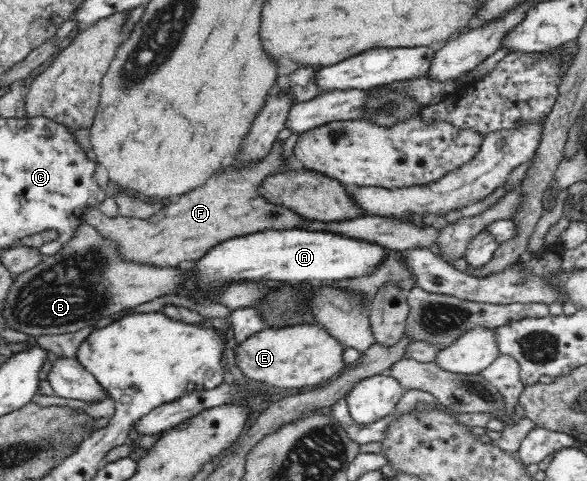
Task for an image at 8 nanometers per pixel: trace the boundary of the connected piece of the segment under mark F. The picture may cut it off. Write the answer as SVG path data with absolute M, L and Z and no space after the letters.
M273 145L262 163L236 173L232 169L226 169L216 177L212 175L212 179L204 185L177 199L178 203L164 205L148 219L120 215L108 218L93 207L86 209L82 219L103 239L120 246L121 257L130 262L149 263L160 267L188 264L204 257L206 252L222 241L264 229L294 229L306 223L306 220L293 210L266 201L265 196L260 193L265 177L276 173L276 169L280 169L280 165L284 163L280 155L282 147Z

